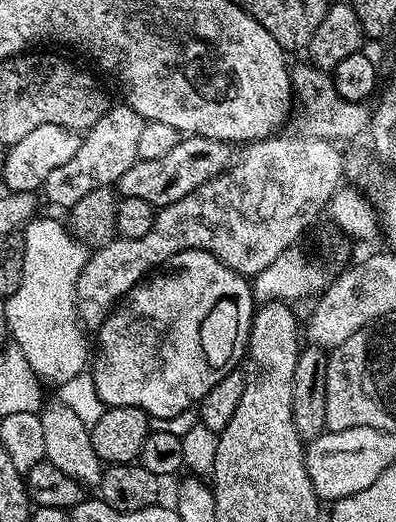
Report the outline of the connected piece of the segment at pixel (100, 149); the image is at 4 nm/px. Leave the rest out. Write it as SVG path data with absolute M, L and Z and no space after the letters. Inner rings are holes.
M108 106L101 121L88 127L80 138L77 153L73 153L71 160L65 161L65 165L49 173L41 188L42 194L47 194L47 199L53 206L69 209L77 205L81 197L93 193L93 189L118 184L121 173L125 173L125 169L129 169L129 165L133 165L139 158L137 145L144 122L145 120L129 106Z

